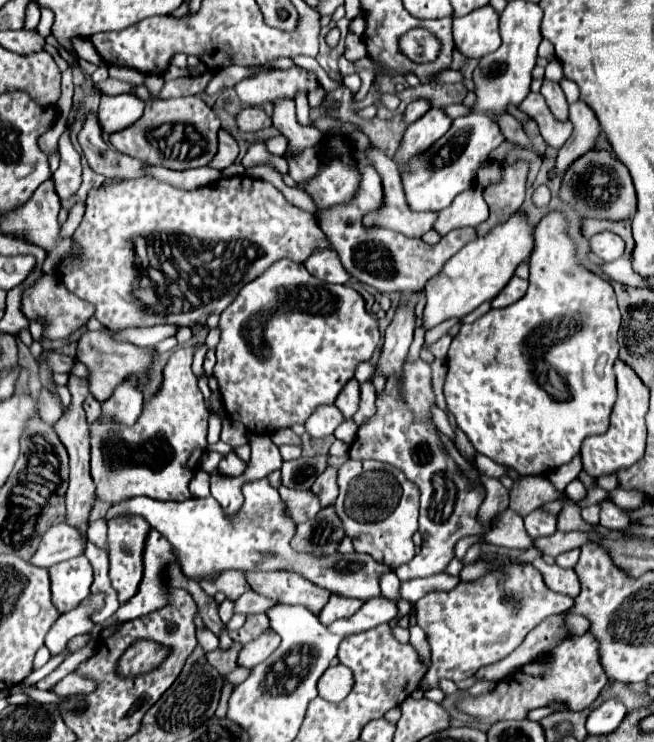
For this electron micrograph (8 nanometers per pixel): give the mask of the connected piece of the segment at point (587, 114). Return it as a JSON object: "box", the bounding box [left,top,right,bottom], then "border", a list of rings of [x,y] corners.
{"box":[548,101,600,179],"border":[[[576,101],[570,105],[568,119],[574,123],[574,133],[564,143],[564,147],[558,151],[556,165],[548,173],[548,179],[554,179],[554,175],[562,175],[570,167],[570,163],[574,163],[574,159],[578,159],[584,151],[590,151],[598,139],[600,123],[594,111],[584,101]]]}

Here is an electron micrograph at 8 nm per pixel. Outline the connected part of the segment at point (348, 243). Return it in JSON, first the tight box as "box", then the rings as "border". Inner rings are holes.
{"box":[318,163,476,293],"border":[[[358,163],[358,171],[362,171],[362,179],[368,179],[368,181],[378,179],[378,181],[372,185],[360,185],[358,195],[354,195],[354,199],[350,199],[350,203],[346,207],[330,207],[330,211],[320,211],[318,219],[320,219],[320,229],[324,231],[328,241],[336,247],[336,253],[338,253],[344,269],[352,277],[356,277],[360,283],[366,283],[382,293],[392,293],[392,291],[408,293],[408,291],[424,289],[428,279],[438,275],[438,271],[444,267],[444,263],[454,253],[458,253],[460,247],[464,247],[466,243],[476,239],[472,227],[462,227],[462,229],[450,231],[438,245],[432,247],[432,245],[424,243],[422,239],[410,239],[396,231],[366,229],[362,225],[362,215],[366,215],[368,211],[374,211],[382,205],[382,185],[380,185],[378,173],[370,165]]]}

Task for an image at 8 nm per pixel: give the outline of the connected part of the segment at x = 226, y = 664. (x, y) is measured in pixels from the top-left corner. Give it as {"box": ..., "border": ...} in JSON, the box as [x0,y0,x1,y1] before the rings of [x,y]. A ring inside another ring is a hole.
{"box":[206,643,240,675],"border":[[[234,643],[232,649],[228,651],[222,651],[222,649],[216,649],[212,653],[206,653],[206,659],[208,663],[220,673],[220,675],[226,675],[230,671],[236,669],[236,659],[238,659],[238,653],[240,653],[240,643]]]}

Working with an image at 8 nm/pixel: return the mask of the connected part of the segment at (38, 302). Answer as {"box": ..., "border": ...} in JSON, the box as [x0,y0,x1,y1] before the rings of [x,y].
{"box":[20,275,94,339],"border":[[[40,275],[30,287],[22,291],[22,305],[20,305],[24,317],[28,321],[42,321],[44,325],[44,339],[66,339],[74,331],[86,327],[86,323],[94,317],[94,305],[82,301],[74,293],[70,293],[64,283],[56,275]]]}

